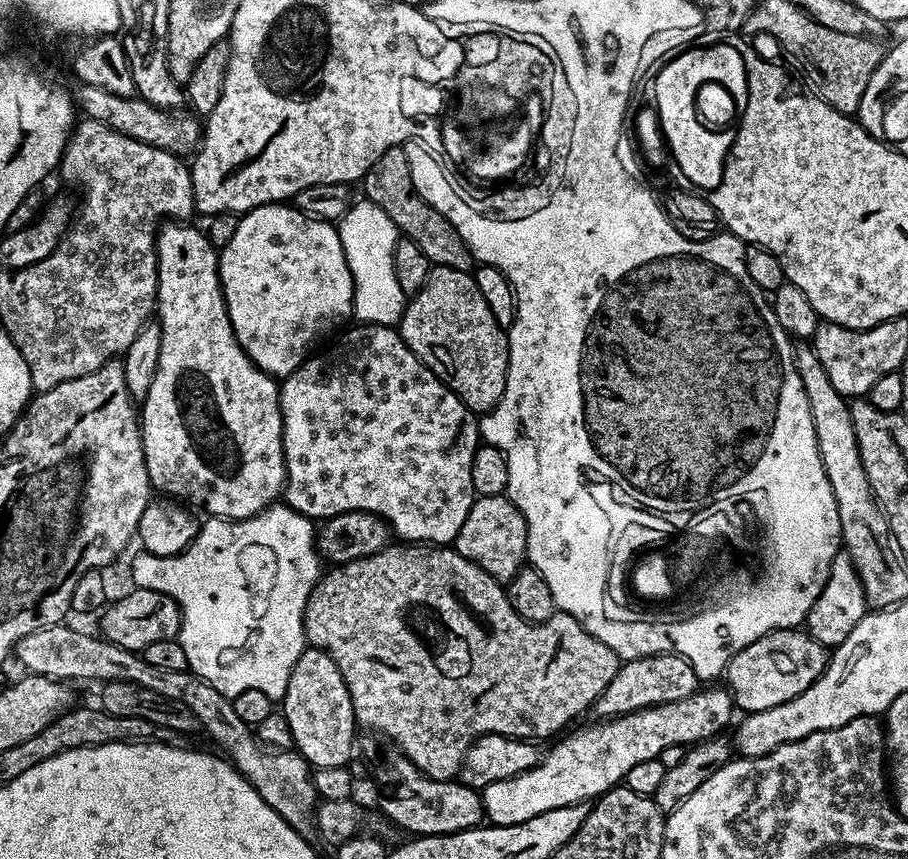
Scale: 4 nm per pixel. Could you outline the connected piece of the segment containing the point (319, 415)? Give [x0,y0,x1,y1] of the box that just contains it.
[280,322,482,546]

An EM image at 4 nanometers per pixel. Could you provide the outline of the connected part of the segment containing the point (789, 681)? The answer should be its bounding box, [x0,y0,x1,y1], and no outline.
[726,628,830,714]

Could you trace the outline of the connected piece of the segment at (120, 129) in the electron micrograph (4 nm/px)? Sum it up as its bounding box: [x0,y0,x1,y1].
[74,84,202,154]

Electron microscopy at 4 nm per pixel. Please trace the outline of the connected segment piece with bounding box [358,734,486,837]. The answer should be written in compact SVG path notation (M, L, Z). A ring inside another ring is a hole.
M368 734L358 744L358 752L364 755L372 767L376 788L380 791L380 808L388 820L393 820L408 834L418 836L445 836L451 832L465 832L479 828L485 823L484 798L475 788L457 782L455 779L435 780L430 778L387 736Z

